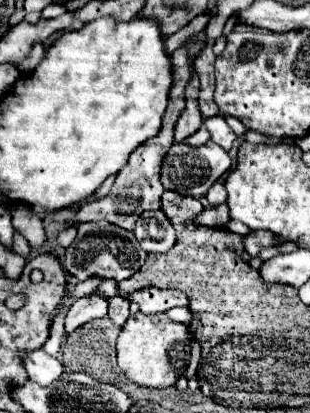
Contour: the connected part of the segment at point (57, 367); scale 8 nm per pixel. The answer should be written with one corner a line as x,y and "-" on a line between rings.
42,349
32,351
24,357
26,357
24,365
26,365
30,381
34,381
42,387
48,387
48,385
54,385
60,381
62,373
64,373
64,365
58,359
46,355

